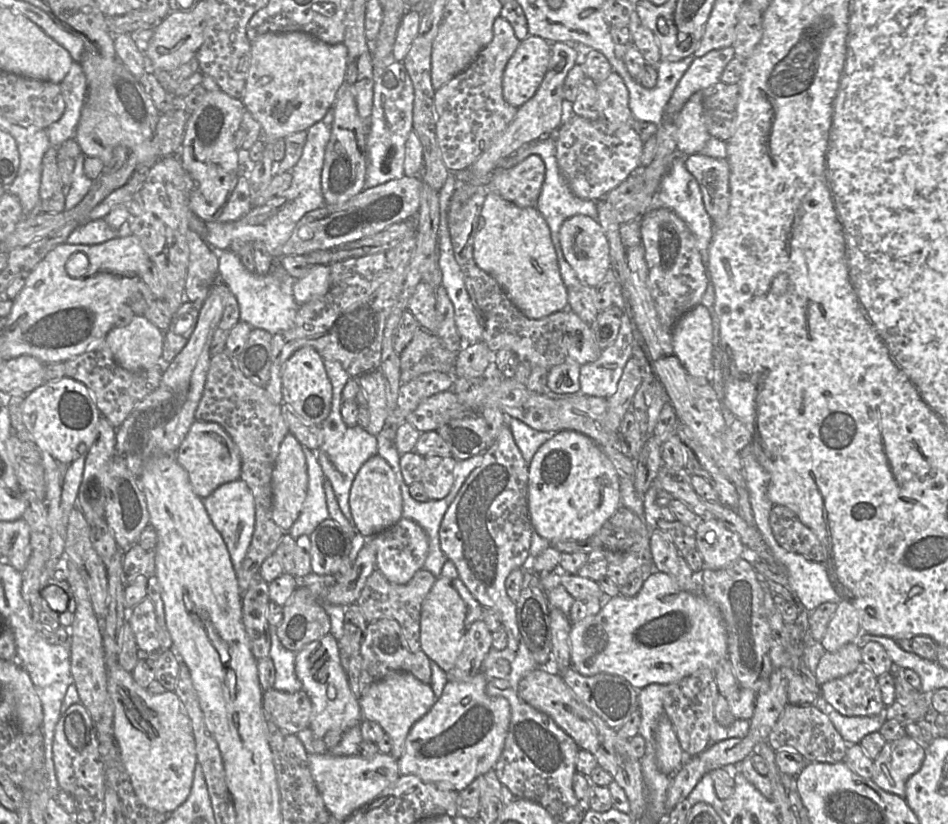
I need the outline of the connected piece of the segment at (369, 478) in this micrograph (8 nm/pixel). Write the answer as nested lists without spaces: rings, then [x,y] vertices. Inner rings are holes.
[[[379,454],[369,458],[356,474],[349,493],[354,528],[364,537],[372,537],[402,518],[402,496],[396,476]]]

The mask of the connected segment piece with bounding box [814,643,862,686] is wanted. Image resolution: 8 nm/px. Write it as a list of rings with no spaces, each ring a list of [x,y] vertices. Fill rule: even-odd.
[[[855,643],[847,644],[835,652],[825,652],[816,670],[818,685],[852,673],[862,663],[861,650]]]

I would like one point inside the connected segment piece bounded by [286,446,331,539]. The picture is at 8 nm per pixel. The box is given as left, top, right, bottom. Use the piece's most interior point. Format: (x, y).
(314, 510)

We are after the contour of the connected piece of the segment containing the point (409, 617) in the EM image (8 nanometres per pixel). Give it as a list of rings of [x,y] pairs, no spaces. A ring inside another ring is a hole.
[[[424,568],[419,570],[406,584],[389,582],[379,570],[375,570],[367,578],[365,586],[357,600],[362,614],[368,623],[380,619],[394,619],[401,626],[402,634],[408,644],[410,652],[421,650],[420,644],[420,619],[424,599],[431,590],[436,577]]]

